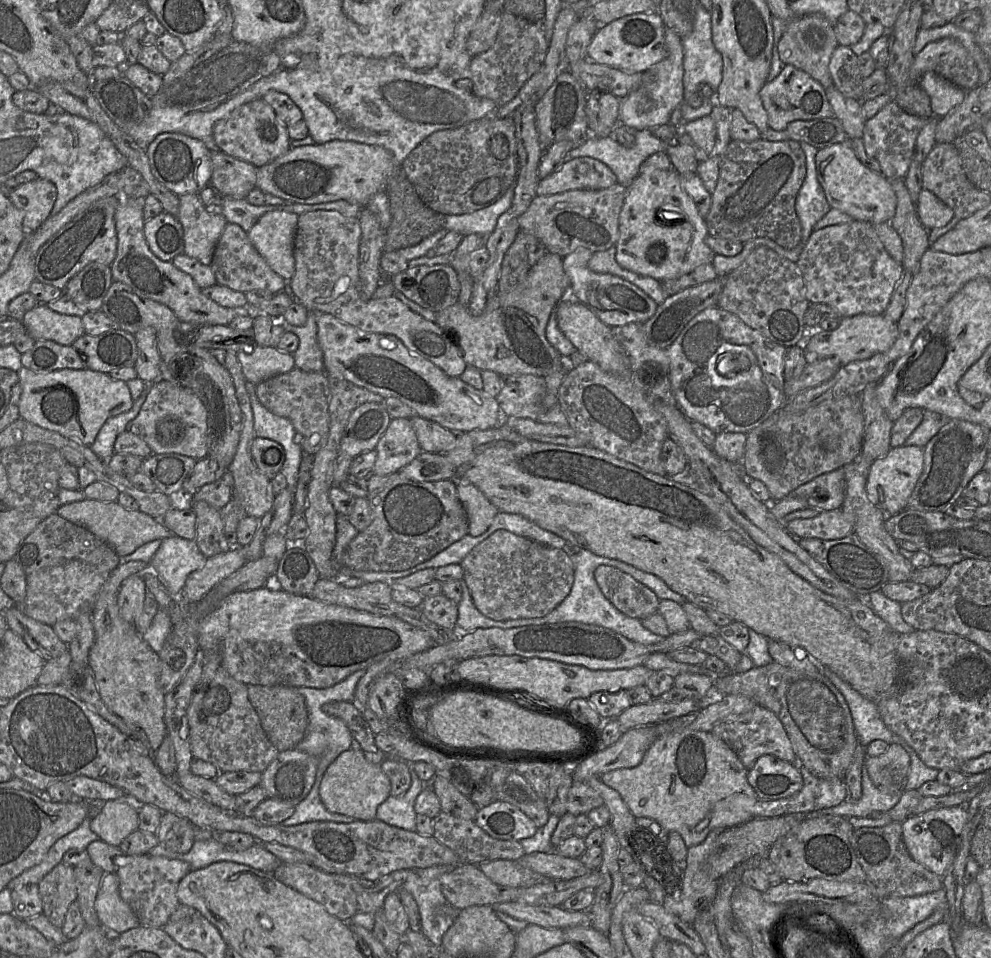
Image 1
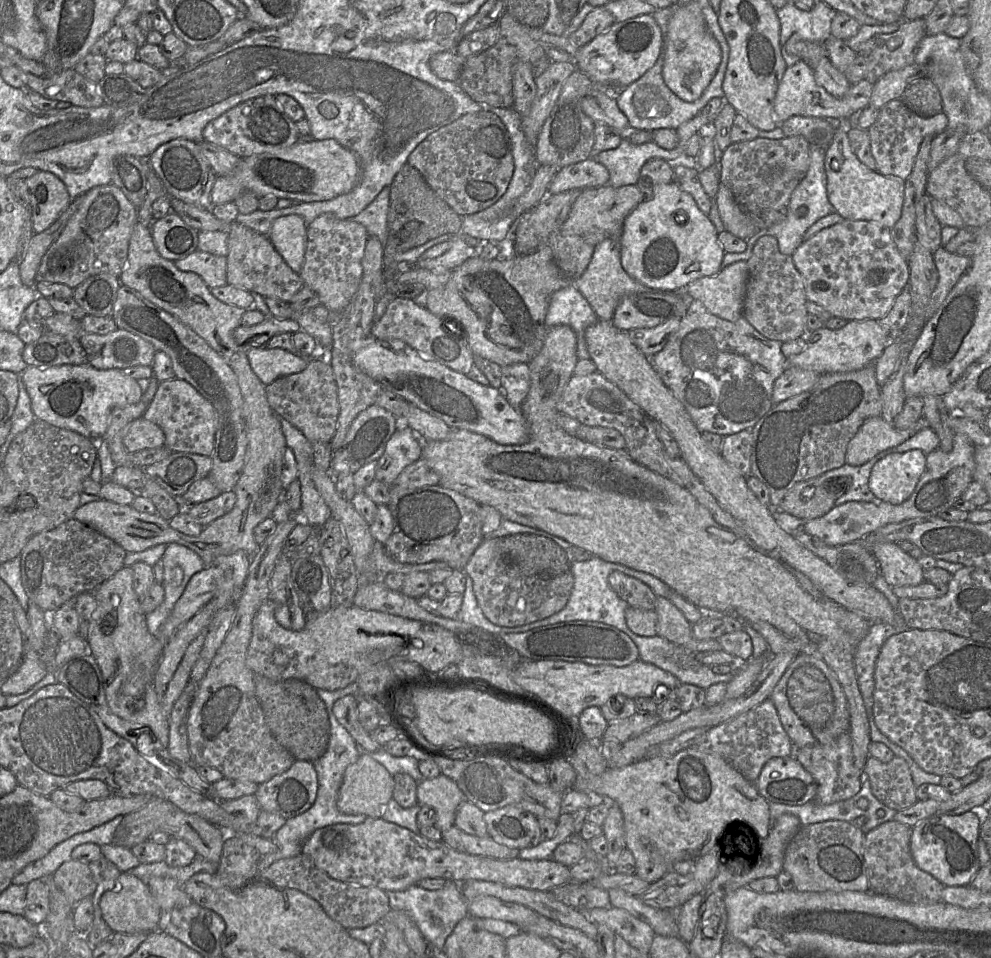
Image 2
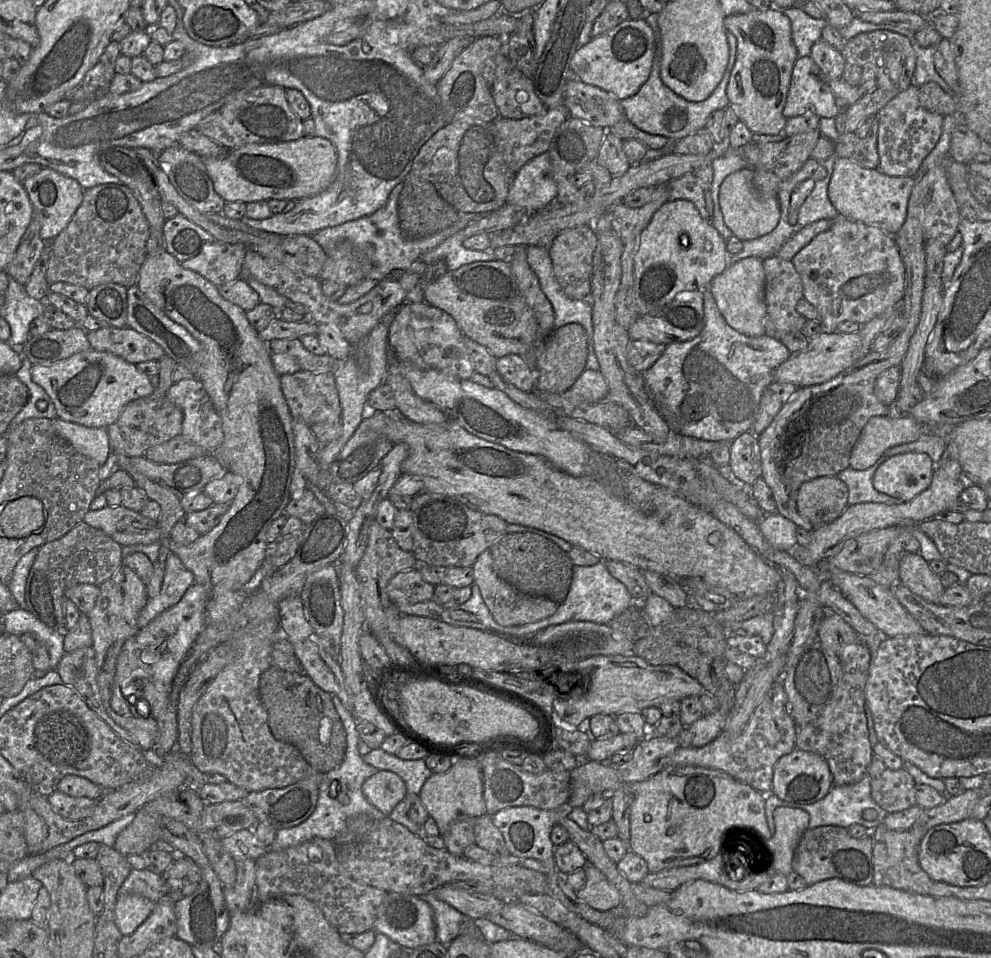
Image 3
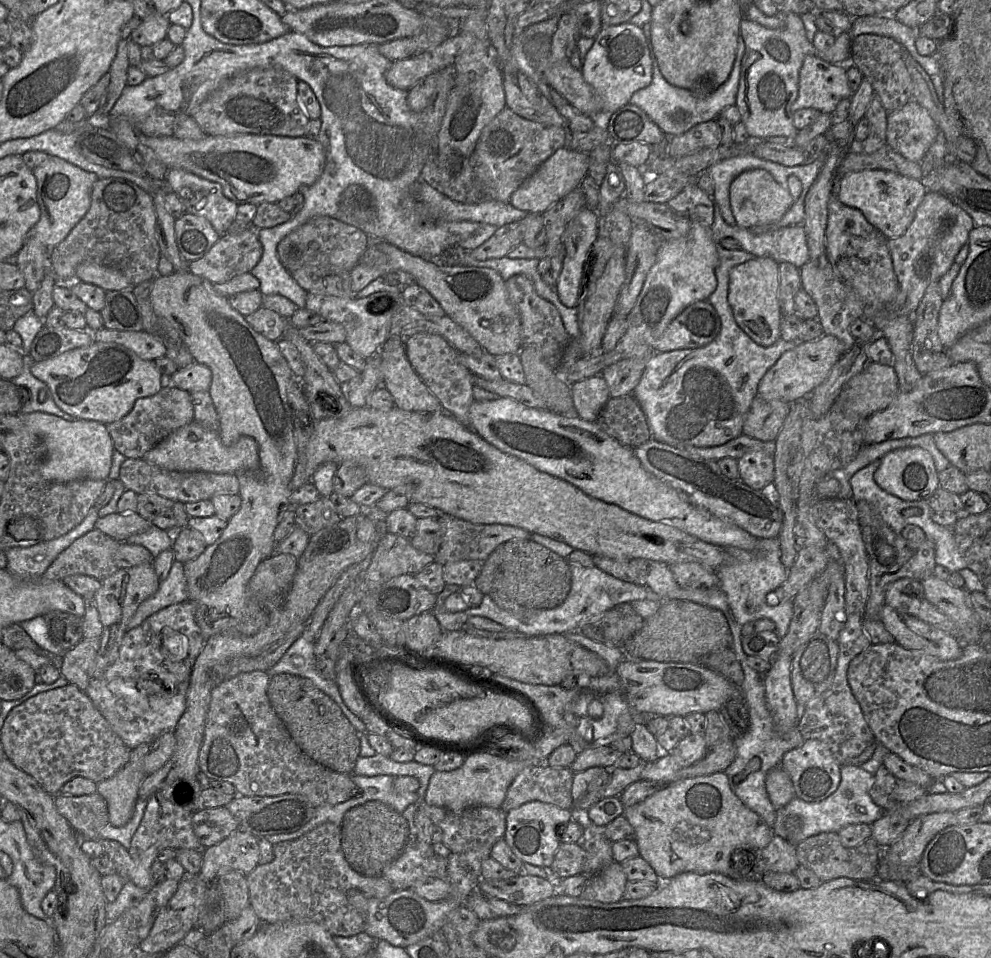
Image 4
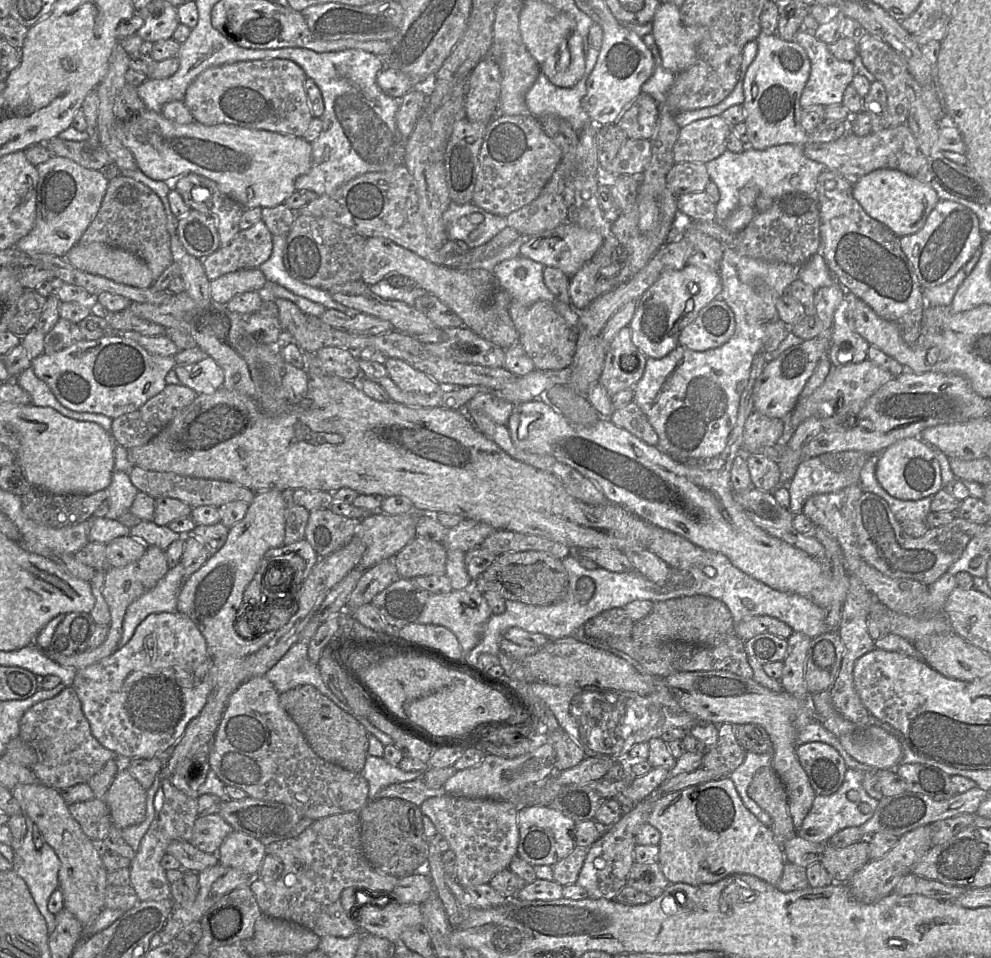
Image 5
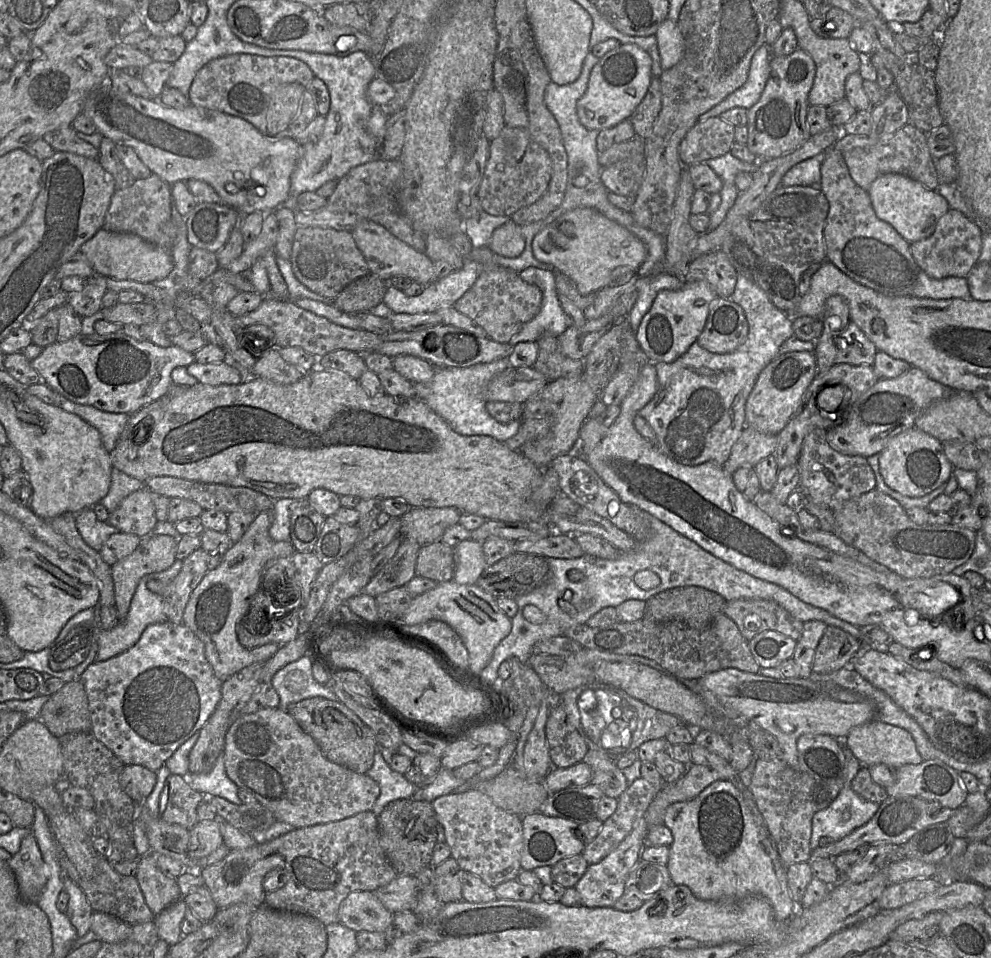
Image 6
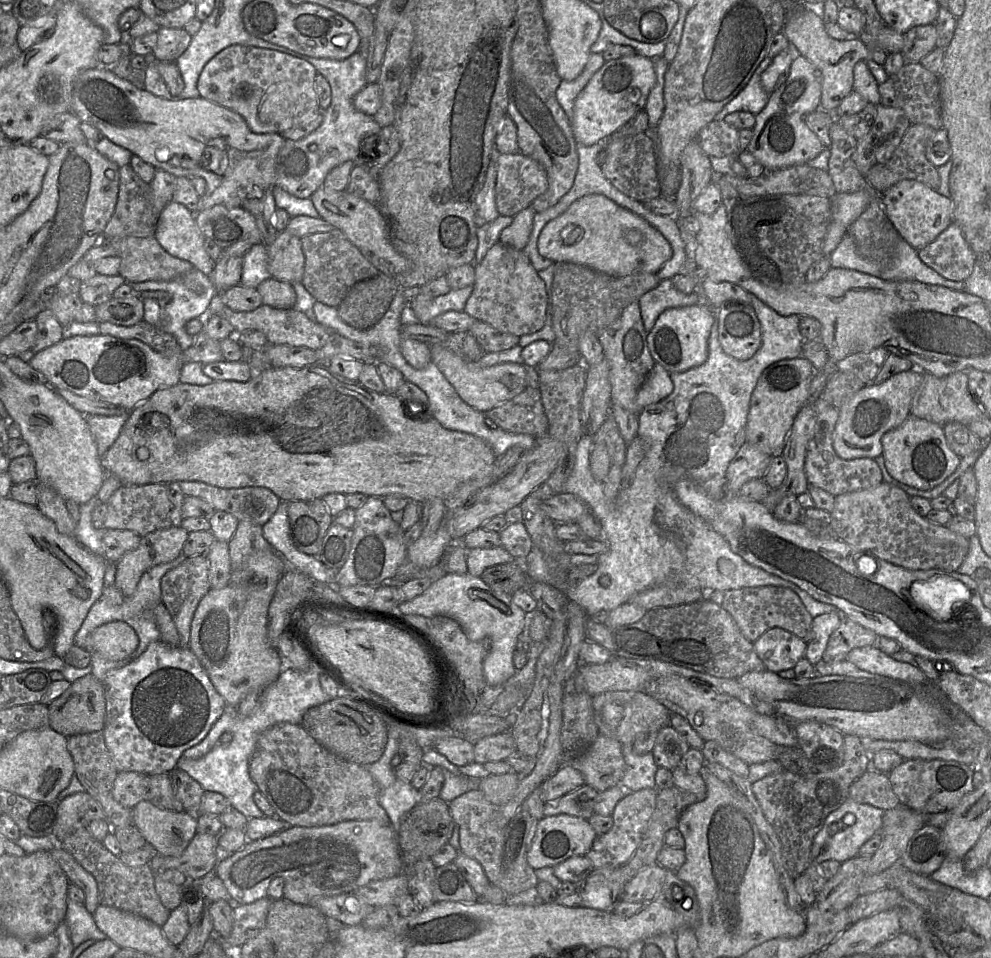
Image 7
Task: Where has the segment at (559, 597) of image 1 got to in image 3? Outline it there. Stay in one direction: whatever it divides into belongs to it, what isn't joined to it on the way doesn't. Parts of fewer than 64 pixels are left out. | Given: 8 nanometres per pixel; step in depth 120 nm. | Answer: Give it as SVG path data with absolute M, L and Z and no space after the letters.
M490 549L482 552L472 565L474 583L478 586L483 601L494 620L502 626L522 626L543 620L553 615L559 604L546 598L525 594L502 580L494 570Z

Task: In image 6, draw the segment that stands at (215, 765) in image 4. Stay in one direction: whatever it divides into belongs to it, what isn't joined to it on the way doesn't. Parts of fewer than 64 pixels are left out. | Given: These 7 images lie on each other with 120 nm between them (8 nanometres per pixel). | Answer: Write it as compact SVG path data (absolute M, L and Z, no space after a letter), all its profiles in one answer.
M279 707L239 715L225 735L228 777L268 808L277 820L303 828L343 820L371 811L380 786L367 774L328 760L315 740Z

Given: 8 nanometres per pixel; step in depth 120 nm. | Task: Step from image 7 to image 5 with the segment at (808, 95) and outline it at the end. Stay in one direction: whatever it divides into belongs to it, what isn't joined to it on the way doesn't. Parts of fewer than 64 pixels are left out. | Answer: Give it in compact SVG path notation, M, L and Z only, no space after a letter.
M761 32L755 40L758 50L749 65L744 80L744 123L749 137L748 146L764 150L781 144L805 145L809 133L800 124L800 96L810 75L810 60L805 50L795 41L785 41L776 33Z

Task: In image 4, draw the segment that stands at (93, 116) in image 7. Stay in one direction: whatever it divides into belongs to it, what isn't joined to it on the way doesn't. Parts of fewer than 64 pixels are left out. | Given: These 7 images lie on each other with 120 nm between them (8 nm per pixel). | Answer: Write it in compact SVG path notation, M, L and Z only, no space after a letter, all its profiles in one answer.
M236 134L228 136L206 135L201 140L184 140L175 136L147 137L145 144L152 148L167 169L182 169L221 185L225 197L240 204L277 204L291 197L305 186L314 184L325 165L325 149L317 139L306 136L286 137L274 135Z

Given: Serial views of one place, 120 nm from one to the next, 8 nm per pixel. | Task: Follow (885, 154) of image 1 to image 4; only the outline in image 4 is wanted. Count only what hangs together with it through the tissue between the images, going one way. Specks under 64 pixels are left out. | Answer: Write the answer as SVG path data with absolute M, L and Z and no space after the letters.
M915 100L909 101L901 109L888 113L886 145L909 161L921 163L934 144L939 128L925 108Z

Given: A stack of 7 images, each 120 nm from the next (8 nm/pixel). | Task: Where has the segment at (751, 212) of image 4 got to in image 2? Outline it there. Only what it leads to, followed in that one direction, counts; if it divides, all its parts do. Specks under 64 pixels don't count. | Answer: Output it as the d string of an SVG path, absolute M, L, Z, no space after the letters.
M724 184L719 185L716 193L716 202L726 231L743 240L747 240L760 230L755 222L742 211L736 203L732 192Z

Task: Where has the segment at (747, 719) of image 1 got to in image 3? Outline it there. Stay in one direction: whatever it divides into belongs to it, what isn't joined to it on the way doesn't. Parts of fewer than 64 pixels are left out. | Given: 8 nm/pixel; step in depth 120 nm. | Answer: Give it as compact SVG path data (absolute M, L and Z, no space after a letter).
M782 680L776 681L755 708L743 731L736 738L721 735L703 747L680 746L668 765L691 765L721 770L760 793L771 793L773 770L777 761L795 748L796 724L787 710L787 695Z

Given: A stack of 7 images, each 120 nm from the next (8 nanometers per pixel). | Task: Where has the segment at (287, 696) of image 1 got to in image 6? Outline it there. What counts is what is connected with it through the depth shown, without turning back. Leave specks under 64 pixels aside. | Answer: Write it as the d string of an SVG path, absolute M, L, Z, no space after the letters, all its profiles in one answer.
M312 697L293 703L287 712L318 744L325 757L354 772L366 774L372 767L378 741L373 731L341 701Z

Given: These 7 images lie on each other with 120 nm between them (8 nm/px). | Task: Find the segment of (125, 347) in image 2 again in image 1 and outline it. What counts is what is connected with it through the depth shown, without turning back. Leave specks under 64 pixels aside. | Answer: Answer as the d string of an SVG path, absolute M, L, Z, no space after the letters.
M121 329L97 336L83 334L72 346L92 371L110 373L122 367L133 367L138 349L134 335Z

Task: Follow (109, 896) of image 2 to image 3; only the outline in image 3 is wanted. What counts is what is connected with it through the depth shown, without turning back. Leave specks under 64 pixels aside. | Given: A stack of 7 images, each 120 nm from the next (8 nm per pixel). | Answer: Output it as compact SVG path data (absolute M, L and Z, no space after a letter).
M136 894L119 895L115 906L115 923L123 936L131 935L145 922L156 903Z

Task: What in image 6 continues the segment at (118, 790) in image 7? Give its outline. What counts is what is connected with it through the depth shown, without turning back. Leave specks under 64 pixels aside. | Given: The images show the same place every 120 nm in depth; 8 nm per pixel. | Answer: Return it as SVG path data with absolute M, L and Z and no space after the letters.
M125 765L120 776L121 786L133 801L141 804L153 791L156 774L142 765Z

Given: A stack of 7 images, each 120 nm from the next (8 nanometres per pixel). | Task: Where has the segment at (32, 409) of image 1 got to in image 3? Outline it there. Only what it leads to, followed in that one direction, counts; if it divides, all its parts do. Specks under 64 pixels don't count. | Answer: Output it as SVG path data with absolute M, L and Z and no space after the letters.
M89 349L50 365L33 365L30 374L53 402L57 418L86 427L107 428L128 403L154 392L149 377L135 365L114 354Z

